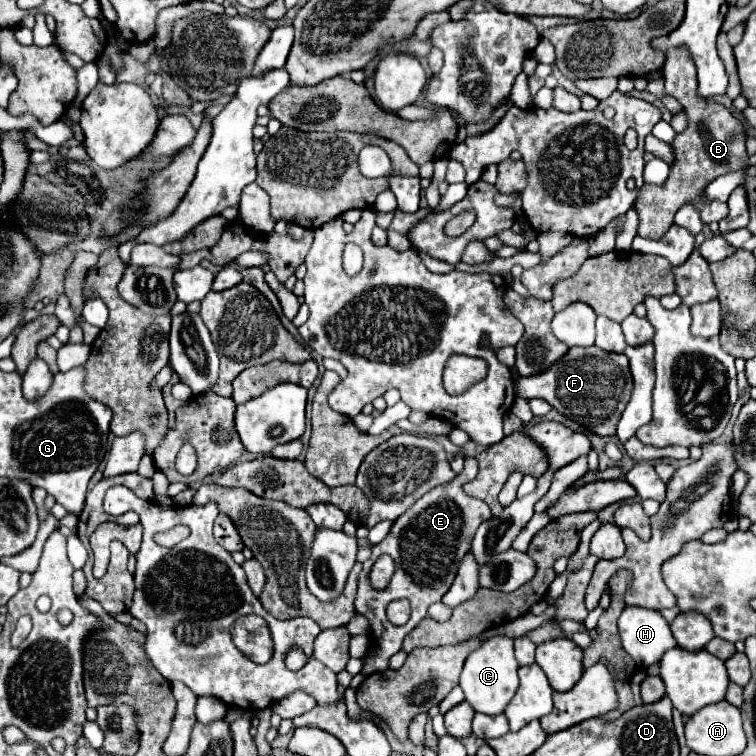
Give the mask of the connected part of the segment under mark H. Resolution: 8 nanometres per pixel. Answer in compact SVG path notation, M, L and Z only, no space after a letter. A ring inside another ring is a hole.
M643 607L623 609L619 617L619 637L621 647L643 669L657 663L667 649L673 649L677 645L663 615L659 611Z

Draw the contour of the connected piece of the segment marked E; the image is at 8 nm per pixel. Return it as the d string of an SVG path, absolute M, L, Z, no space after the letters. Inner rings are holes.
M465 457L465 469L461 475L457 475L451 483L435 487L433 491L429 491L429 495L425 495L417 503L413 503L413 507L409 507L409 511L405 511L393 523L389 535L381 543L373 545L373 553L363 563L363 571L359 573L359 589L357 589L357 597L355 597L355 611L369 619L373 643L377 643L377 655L367 657L363 661L363 675L387 671L387 661L391 655L395 655L401 649L405 635L421 619L427 617L429 605L441 601L441 597L449 591L449 587L457 575L459 561L471 549L471 541L473 541L477 527L491 517L491 511L485 501L473 499L463 491L463 485L473 481L475 475L477 475L475 457ZM383 553L393 557L395 575L385 591L375 591L369 585L369 571ZM395 599L409 599L409 603L411 603L411 619L401 627L391 625L385 615L387 605Z

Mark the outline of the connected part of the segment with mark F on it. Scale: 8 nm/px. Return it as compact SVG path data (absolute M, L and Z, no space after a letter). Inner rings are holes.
M571 347L547 371L531 377L517 377L515 391L523 399L543 399L561 415L573 419L585 429L611 437L615 435L619 417L629 403L633 391L633 377L629 361L623 353L607 353L599 347Z

